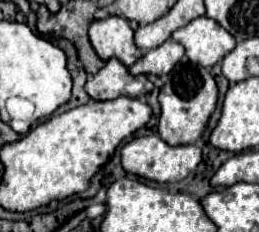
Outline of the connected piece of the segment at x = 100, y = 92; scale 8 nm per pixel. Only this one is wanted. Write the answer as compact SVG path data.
M112 58L98 74L90 76L90 80L86 82L86 92L94 100L114 100L118 96L126 96L126 82L130 80L140 80L146 92L154 88L154 84L146 76L130 76L128 68L120 64L120 60Z

